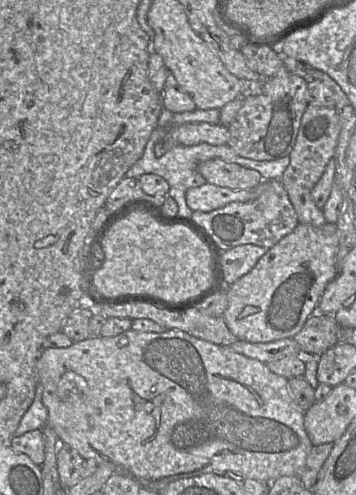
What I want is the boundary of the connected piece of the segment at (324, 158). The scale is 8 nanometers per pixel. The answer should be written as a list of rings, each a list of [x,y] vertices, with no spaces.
[[[308,104],[302,116],[290,162],[280,182],[288,194],[300,224],[321,227],[326,224],[324,214],[314,203],[311,191],[332,159],[339,135],[339,119],[334,108]]]

